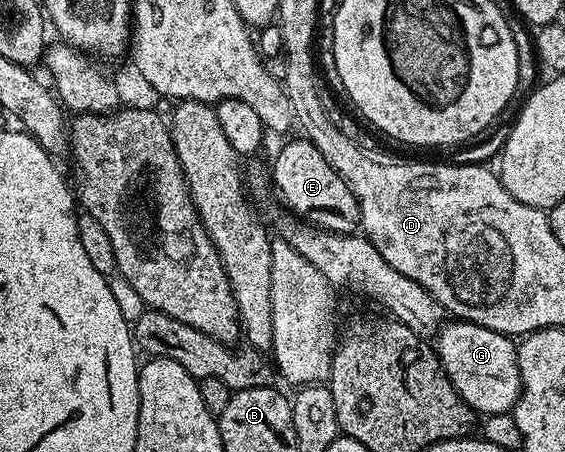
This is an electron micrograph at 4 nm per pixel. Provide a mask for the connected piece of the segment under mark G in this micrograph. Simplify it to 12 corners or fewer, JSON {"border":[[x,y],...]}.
{"border":[[451,320],[433,349],[476,415],[523,391],[514,337]]}

